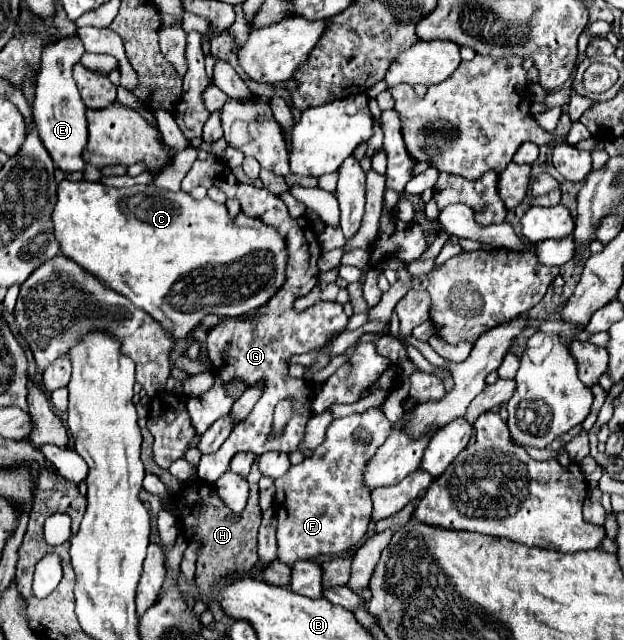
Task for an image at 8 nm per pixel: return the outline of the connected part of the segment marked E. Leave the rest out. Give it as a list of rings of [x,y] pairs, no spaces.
[[[77,35],[71,39],[51,41],[43,47],[39,73],[37,73],[37,97],[33,105],[33,117],[45,149],[49,151],[55,165],[63,171],[85,171],[85,161],[81,157],[87,137],[85,105],[71,75],[73,65],[81,59],[83,53],[85,47]]]

